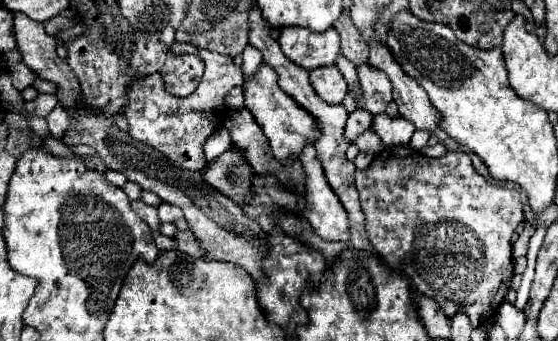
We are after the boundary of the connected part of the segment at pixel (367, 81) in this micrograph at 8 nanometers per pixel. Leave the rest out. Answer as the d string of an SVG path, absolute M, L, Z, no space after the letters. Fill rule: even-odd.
M367 63L357 67L359 73L359 83L361 83L361 99L357 101L359 109L369 111L371 115L379 115L387 109L387 105L393 101L391 95L391 81L387 79L387 75L383 75L383 71L371 69L367 67Z

